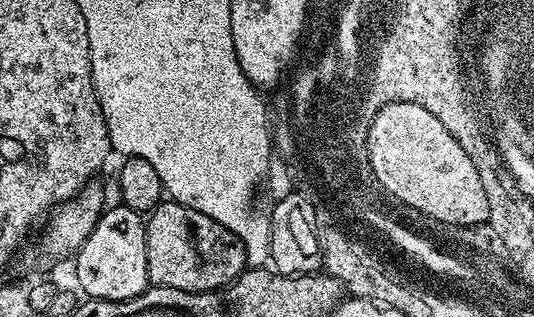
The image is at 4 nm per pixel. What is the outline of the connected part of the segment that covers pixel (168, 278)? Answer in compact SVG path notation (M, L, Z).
M162 201L148 212L145 224L145 244L147 245L147 273L155 287L170 287L184 291L221 291L232 285L246 270L245 243L236 235L233 227L224 227L219 219L207 217L182 203Z

